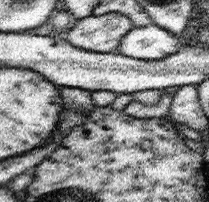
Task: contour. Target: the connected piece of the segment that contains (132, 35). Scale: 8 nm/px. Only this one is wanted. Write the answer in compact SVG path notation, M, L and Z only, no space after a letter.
M148 24L144 27L134 27L122 37L118 52L124 56L145 61L155 61L166 58L180 47L180 37L169 33L158 25Z

